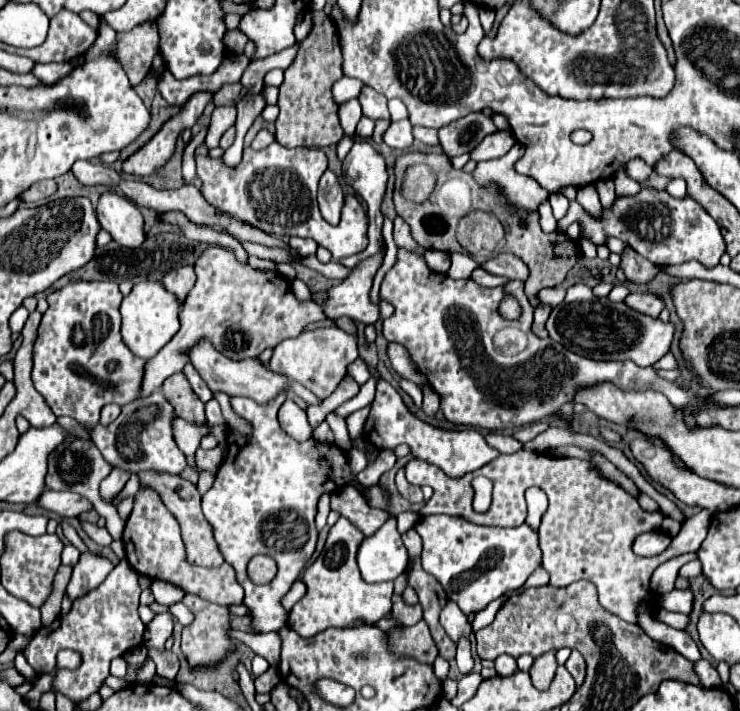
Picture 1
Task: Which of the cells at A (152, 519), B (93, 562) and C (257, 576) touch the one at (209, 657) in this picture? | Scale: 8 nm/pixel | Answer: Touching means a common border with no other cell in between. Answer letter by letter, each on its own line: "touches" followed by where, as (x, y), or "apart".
A: touches (207, 599)
B: apart
C: apart

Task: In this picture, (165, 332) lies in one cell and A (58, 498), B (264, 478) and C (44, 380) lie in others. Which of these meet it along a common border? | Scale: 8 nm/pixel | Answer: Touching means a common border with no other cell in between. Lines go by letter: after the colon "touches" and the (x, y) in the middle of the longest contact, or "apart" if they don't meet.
A: apart
B: apart
C: touches (122, 337)

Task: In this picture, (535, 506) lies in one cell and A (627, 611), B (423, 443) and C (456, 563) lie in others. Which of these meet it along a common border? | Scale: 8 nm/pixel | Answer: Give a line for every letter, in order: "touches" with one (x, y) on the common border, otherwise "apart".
A: touches (526, 501)
B: apart
C: touches (531, 527)

